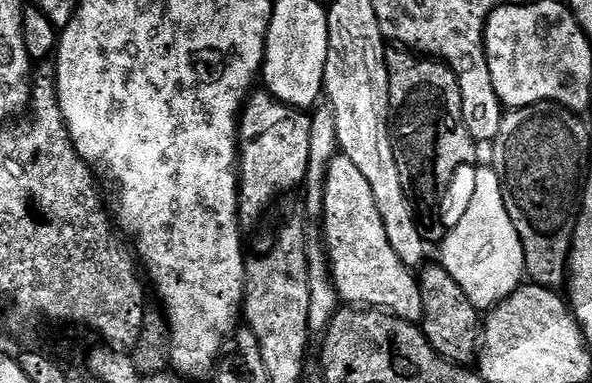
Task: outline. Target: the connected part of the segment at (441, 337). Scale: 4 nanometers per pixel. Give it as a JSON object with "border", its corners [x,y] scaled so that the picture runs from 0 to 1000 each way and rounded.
{"border":[[[747,689],[725,692],[711,705],[715,713],[706,723],[713,773],[713,869],[752,943],[782,958],[799,956],[811,909],[811,809],[794,789],[791,770],[784,770],[784,760],[777,760],[770,728],[757,718]]]}

